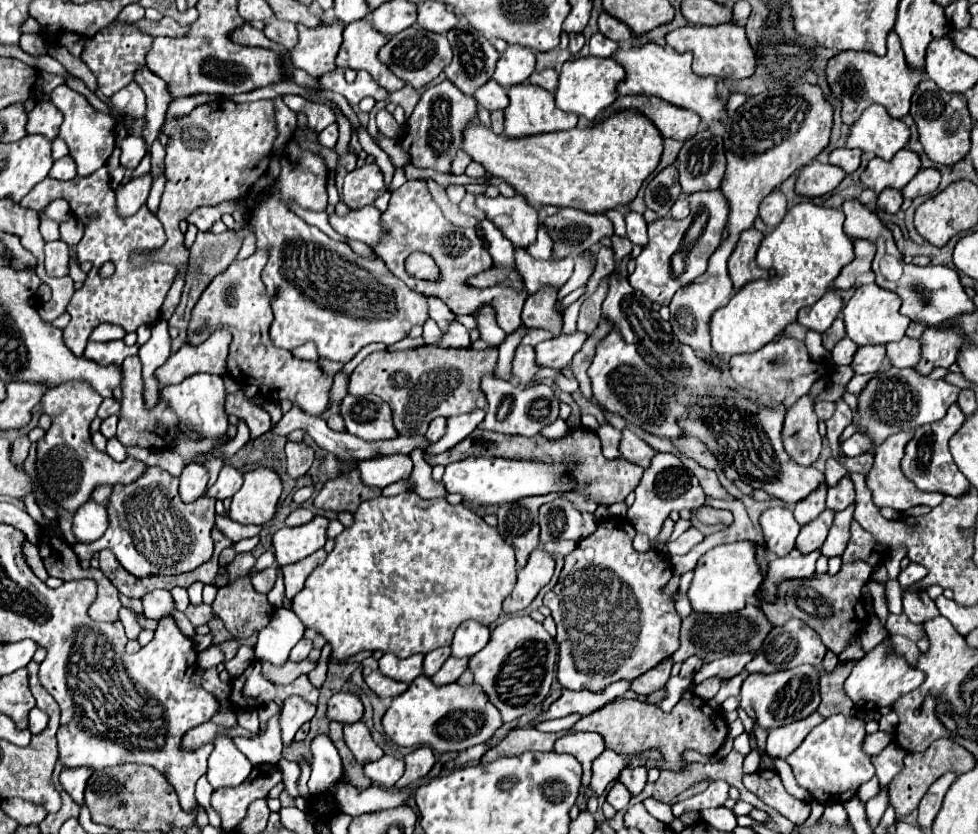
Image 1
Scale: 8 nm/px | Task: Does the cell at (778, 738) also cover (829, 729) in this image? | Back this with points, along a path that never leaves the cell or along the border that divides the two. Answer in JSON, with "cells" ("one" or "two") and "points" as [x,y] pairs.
{"cells":"two","points":[[785,760],[803,743],[807,735],[817,725],[823,723],[826,718]]}

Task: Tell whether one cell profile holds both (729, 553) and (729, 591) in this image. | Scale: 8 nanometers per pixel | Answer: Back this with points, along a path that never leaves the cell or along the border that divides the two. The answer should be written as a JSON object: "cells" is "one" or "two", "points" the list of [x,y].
{"cells":"one","points":[[733,572]]}

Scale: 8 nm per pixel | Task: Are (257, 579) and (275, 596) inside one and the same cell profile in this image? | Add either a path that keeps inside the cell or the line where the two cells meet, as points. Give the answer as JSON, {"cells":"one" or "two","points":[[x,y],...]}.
{"cells":"two","points":[[266,594],[268,594],[273,589],[275,582],[277,580],[277,566]]}

